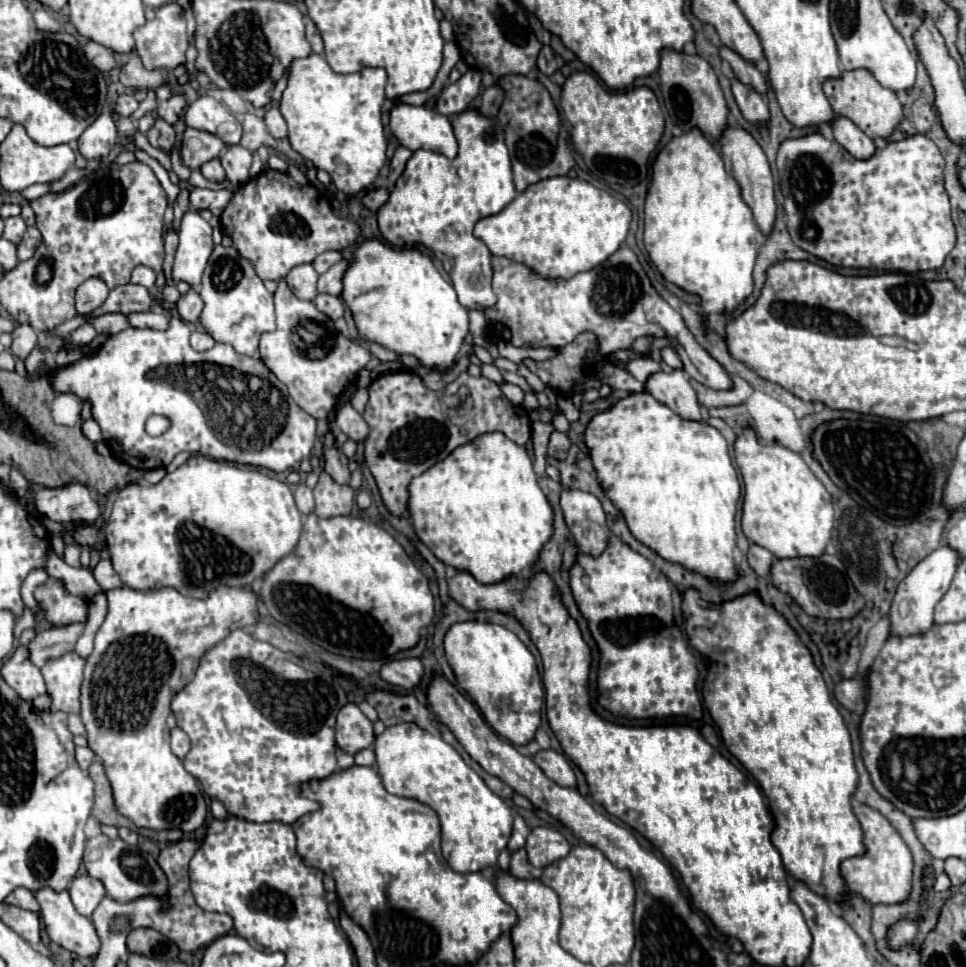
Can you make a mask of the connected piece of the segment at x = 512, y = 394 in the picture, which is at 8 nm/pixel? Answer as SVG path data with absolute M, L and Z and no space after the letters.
M504 381L504 383L500 385L500 388L514 405L522 405L522 401L524 401L524 391L522 391L520 387Z

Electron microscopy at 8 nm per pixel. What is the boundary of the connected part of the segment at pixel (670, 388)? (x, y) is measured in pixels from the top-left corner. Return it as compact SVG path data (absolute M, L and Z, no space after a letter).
M672 371L672 373L654 373L646 381L646 391L654 395L656 401L670 407L676 415L690 421L702 421L700 403L696 399L696 391L686 377L686 371Z

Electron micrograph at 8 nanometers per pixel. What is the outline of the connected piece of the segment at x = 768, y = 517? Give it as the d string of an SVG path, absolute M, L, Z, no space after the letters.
M752 429L738 435L734 455L744 479L742 531L748 541L766 547L776 559L824 555L834 525L832 497L804 459L782 445L760 445Z

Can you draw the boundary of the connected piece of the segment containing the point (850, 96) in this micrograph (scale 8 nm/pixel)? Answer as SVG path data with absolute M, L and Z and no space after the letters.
M866 69L846 71L840 79L828 79L824 83L824 93L838 117L850 119L858 129L862 129L870 139L888 139L904 119L902 103L896 93L888 87L882 87Z

